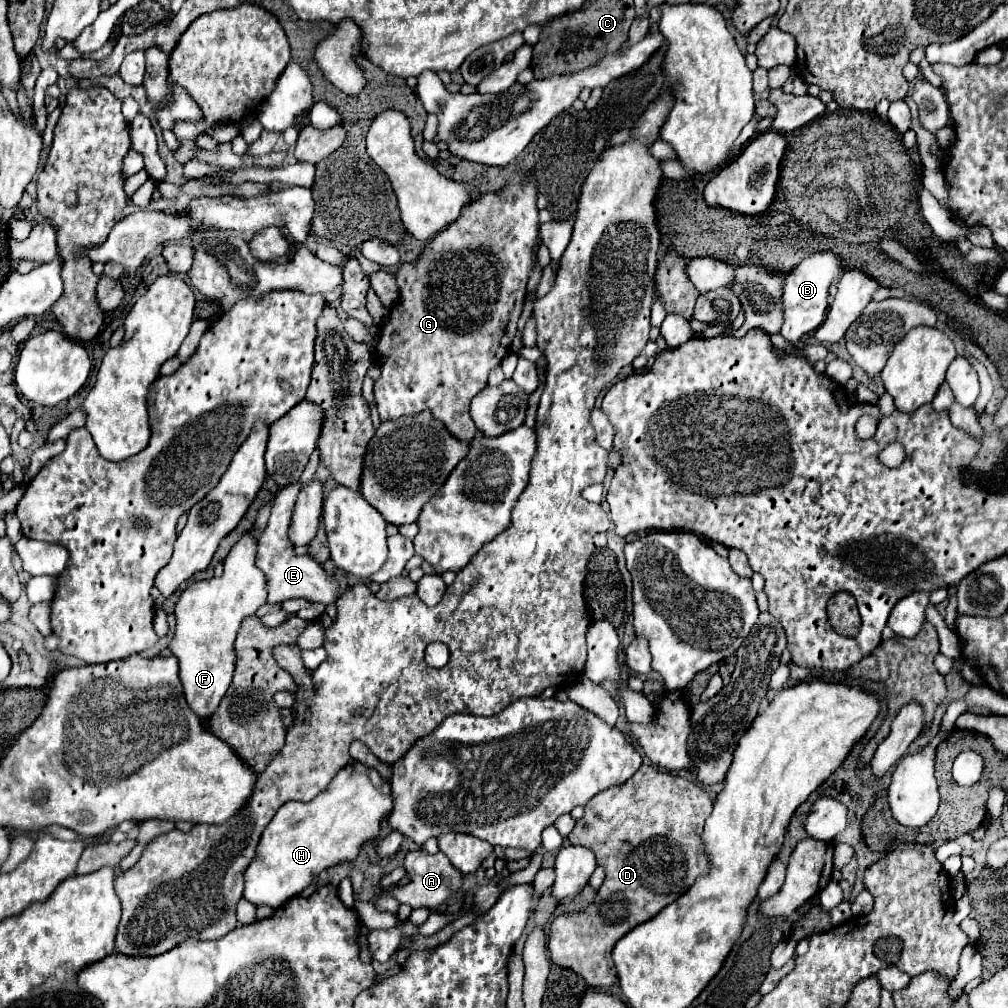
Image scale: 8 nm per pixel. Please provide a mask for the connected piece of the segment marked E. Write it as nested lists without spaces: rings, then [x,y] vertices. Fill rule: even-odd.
[[[290,483],[280,487],[274,503],[272,503],[272,515],[268,519],[266,529],[262,531],[262,537],[258,539],[258,555],[256,555],[256,567],[266,575],[266,589],[268,605],[280,605],[286,599],[294,597],[306,597],[310,601],[330,605],[338,597],[338,583],[332,575],[324,571],[322,565],[318,565],[308,555],[296,555],[294,545],[288,539],[288,527],[292,523],[292,507],[296,505],[296,495],[300,493],[300,483]]]

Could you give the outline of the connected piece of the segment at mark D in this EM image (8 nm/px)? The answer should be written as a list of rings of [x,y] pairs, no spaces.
[[[642,765],[636,775],[632,775],[624,785],[612,787],[600,795],[596,795],[586,807],[584,817],[576,821],[576,827],[568,835],[572,845],[588,847],[600,867],[606,869],[606,879],[598,889],[594,903],[582,911],[572,915],[558,915],[550,927],[548,951],[550,959],[566,969],[576,971],[586,979],[590,987],[608,989],[618,983],[616,967],[612,961],[614,943],[618,943],[628,931],[636,925],[658,915],[666,905],[674,903],[680,895],[684,895],[692,883],[708,873],[708,857],[702,845],[702,827],[708,815],[712,813],[712,801],[708,793],[692,781],[676,777],[668,771],[662,771],[652,765]]]

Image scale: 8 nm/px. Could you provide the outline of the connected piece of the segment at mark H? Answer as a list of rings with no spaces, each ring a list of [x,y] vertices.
[[[358,761],[348,763],[344,769],[340,769],[334,775],[326,791],[316,795],[312,801],[308,803],[288,801],[284,803],[284,807],[278,809],[272,823],[262,833],[254,861],[244,873],[244,879],[246,879],[244,897],[254,905],[270,905],[274,909],[282,907],[288,899],[302,893],[314,881],[314,877],[318,877],[324,869],[330,869],[342,863],[352,863],[358,857],[364,843],[378,839],[382,821],[390,815],[390,811],[392,811],[390,781],[384,779],[376,769],[364,767]]]

